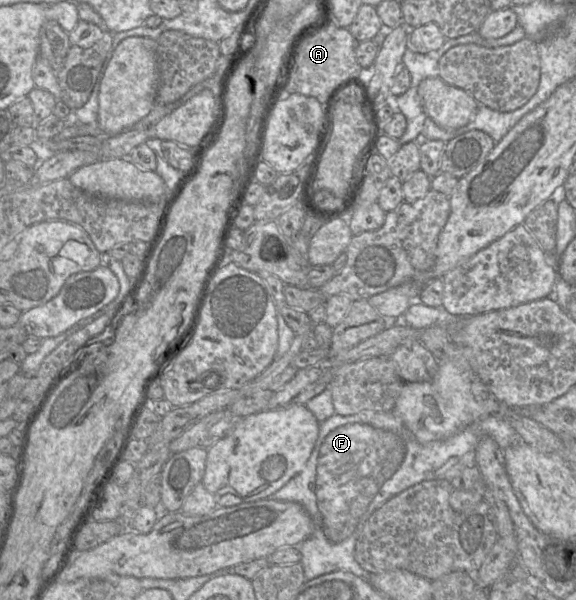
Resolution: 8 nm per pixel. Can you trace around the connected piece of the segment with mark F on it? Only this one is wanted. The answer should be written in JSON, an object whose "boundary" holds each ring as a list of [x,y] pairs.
{"boundary":[[[330,388],[305,405],[320,422],[318,439],[302,471],[270,498],[300,504],[312,520],[312,535],[299,545],[305,582],[334,571],[346,571],[368,580],[371,574],[355,560],[354,549],[371,514],[397,494],[418,483],[434,479],[451,482],[455,478],[453,466],[458,462],[457,458],[466,456],[470,451],[475,452],[479,440],[486,435],[477,431],[477,423],[473,423],[448,438],[419,443],[402,420],[392,412],[361,411],[350,416],[335,414]]]}

